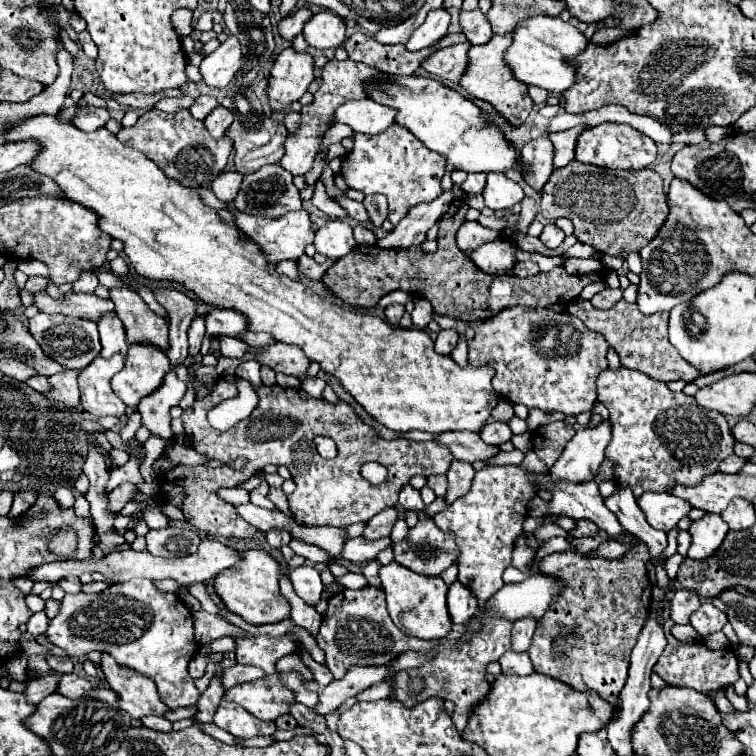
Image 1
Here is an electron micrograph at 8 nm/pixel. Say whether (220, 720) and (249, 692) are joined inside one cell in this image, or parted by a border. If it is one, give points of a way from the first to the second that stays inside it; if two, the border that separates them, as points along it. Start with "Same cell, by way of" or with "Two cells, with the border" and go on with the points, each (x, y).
Two cells, with the border (224, 697), (237, 702), (237, 704), (240, 704), (245, 710), (248, 710), (261, 720), (275, 721)

